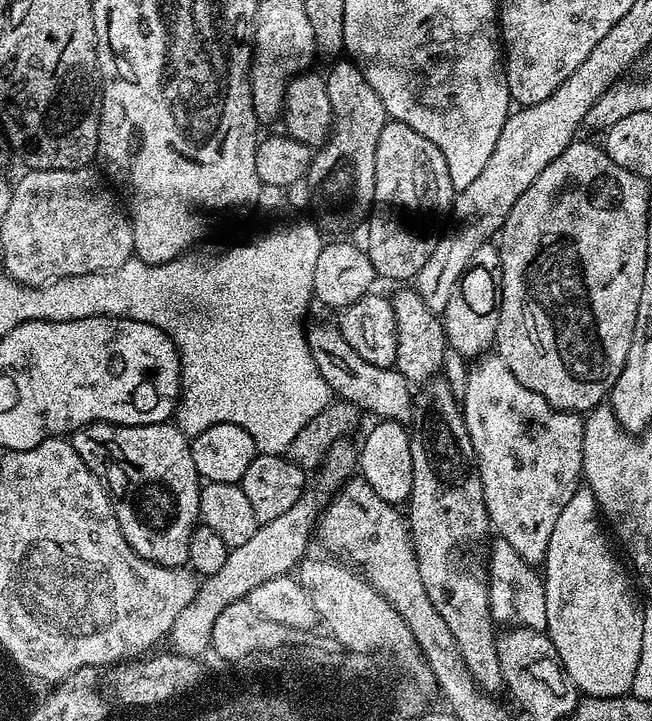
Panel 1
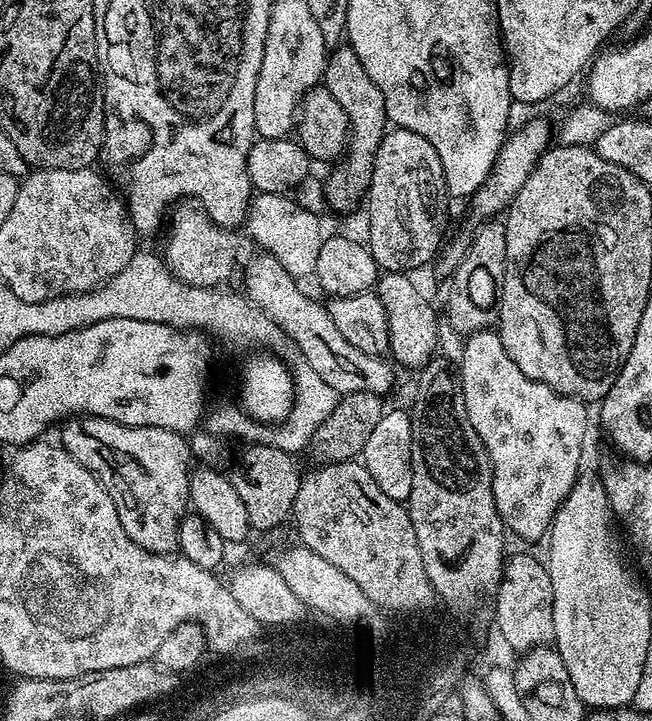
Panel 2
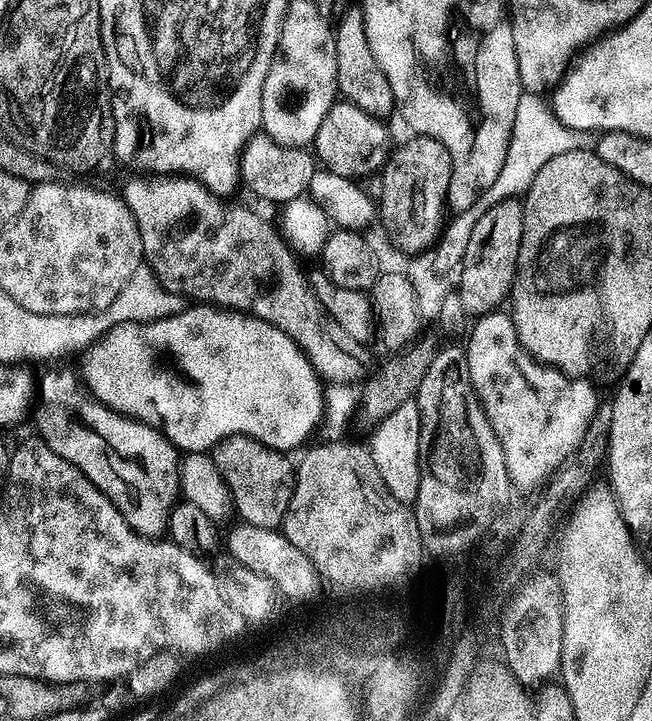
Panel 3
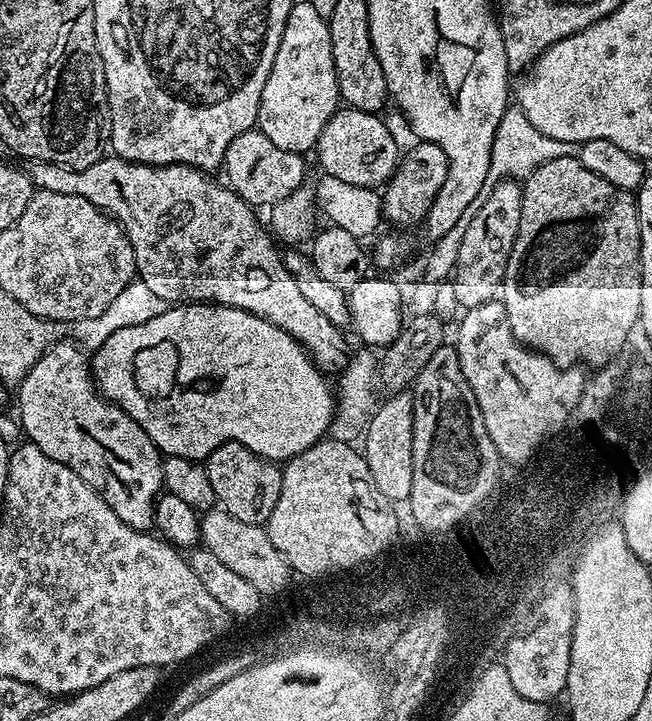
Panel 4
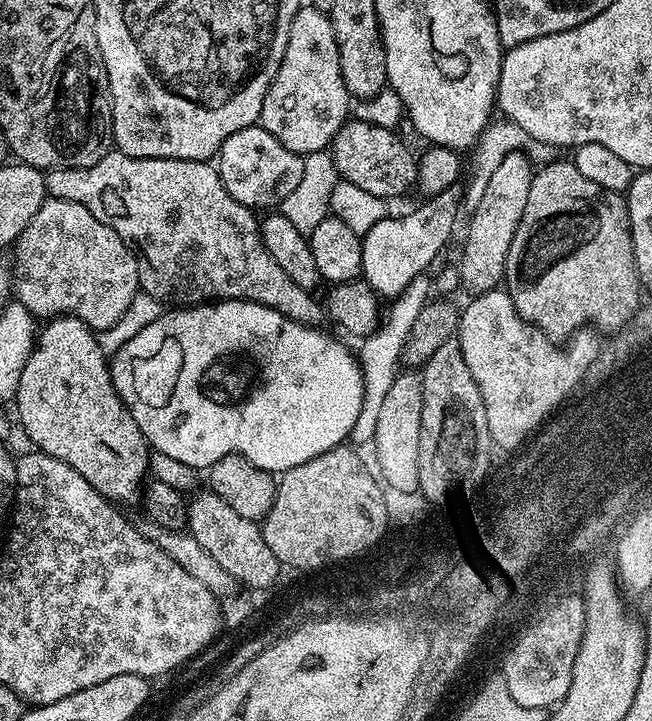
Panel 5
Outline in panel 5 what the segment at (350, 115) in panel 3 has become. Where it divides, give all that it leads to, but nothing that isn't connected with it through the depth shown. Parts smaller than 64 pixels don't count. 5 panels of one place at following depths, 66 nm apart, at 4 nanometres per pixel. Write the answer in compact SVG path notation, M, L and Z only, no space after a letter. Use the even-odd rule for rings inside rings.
M352 118L345 122L330 145L332 161L339 179L383 198L400 196L407 188L413 189L418 160L396 134L393 129L374 126L365 120Z

